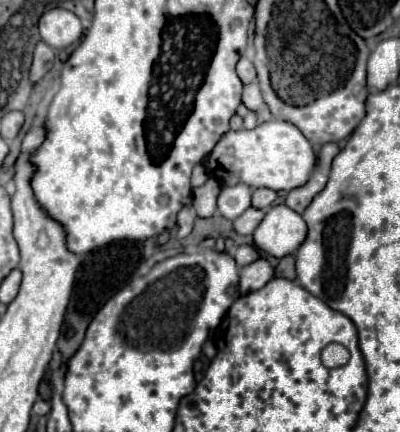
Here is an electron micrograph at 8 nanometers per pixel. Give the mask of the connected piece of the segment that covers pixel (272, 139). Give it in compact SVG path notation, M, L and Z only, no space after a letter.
M268 120L256 126L254 130L226 132L216 148L206 158L208 172L226 186L238 182L248 184L250 188L270 188L290 192L308 182L316 166L316 154L306 136L286 120Z

